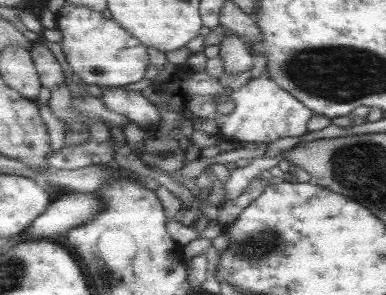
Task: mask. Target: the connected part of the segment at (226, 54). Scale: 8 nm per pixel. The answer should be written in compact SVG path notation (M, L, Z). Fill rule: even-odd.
M226 36L219 45L219 58L226 73L242 73L252 69L251 45L240 36Z

